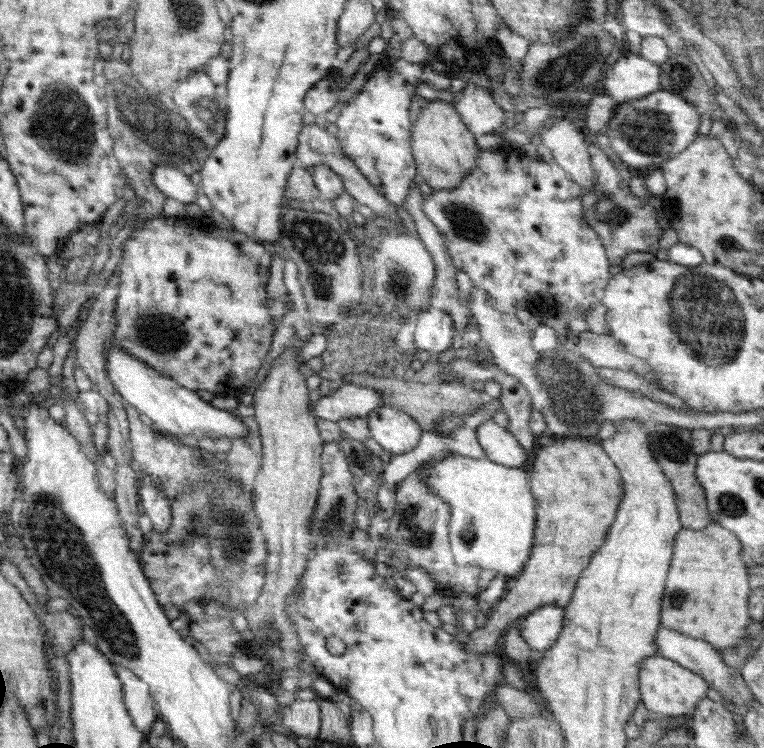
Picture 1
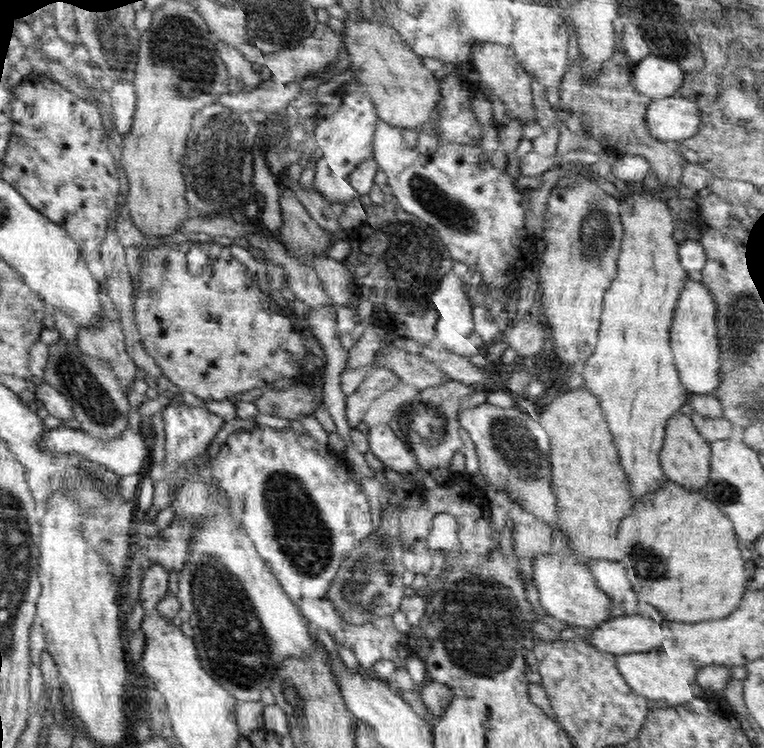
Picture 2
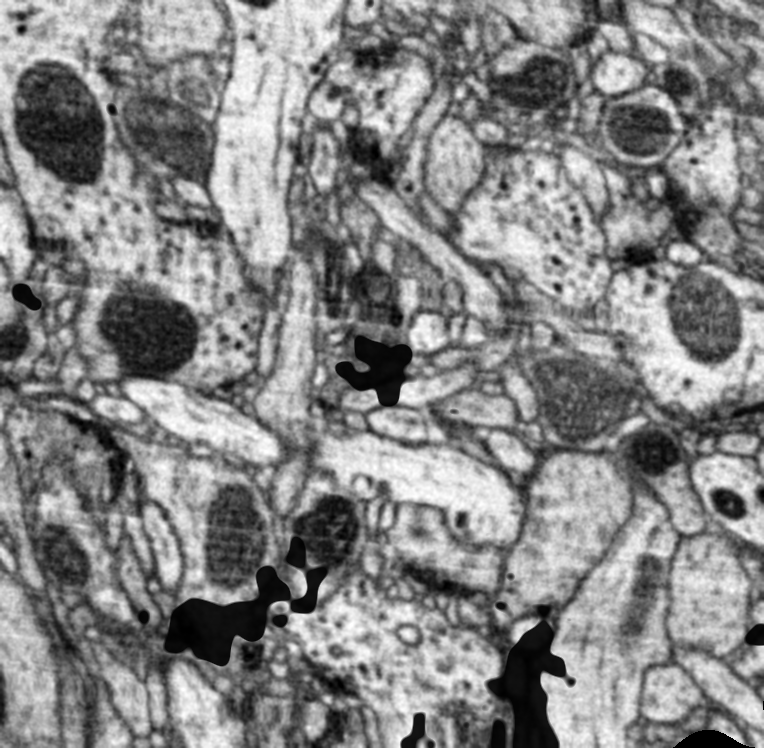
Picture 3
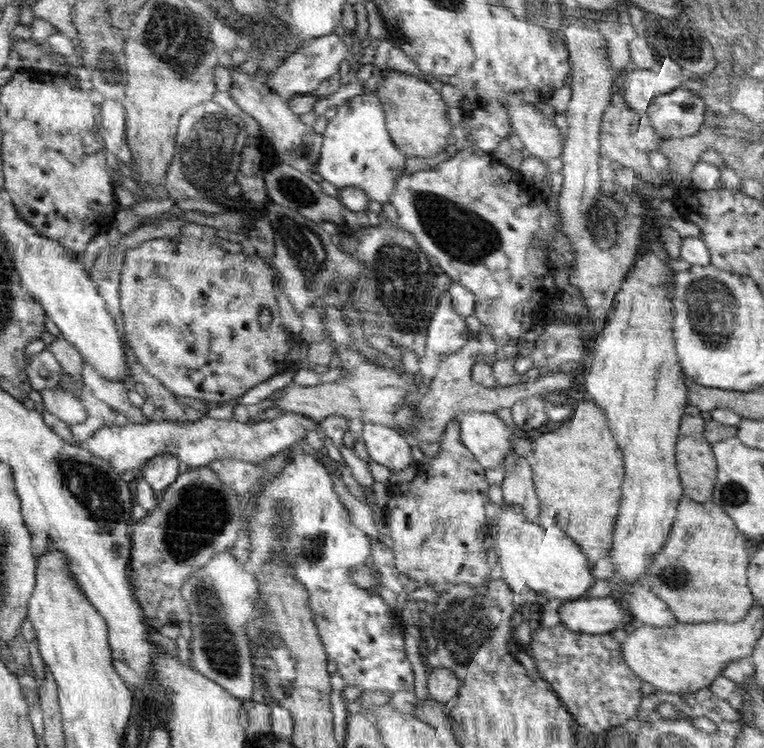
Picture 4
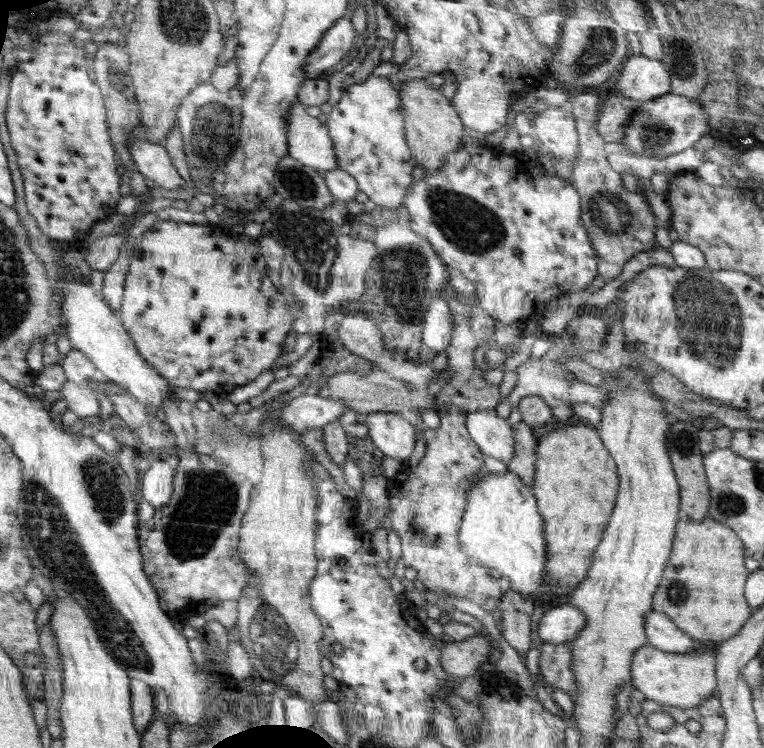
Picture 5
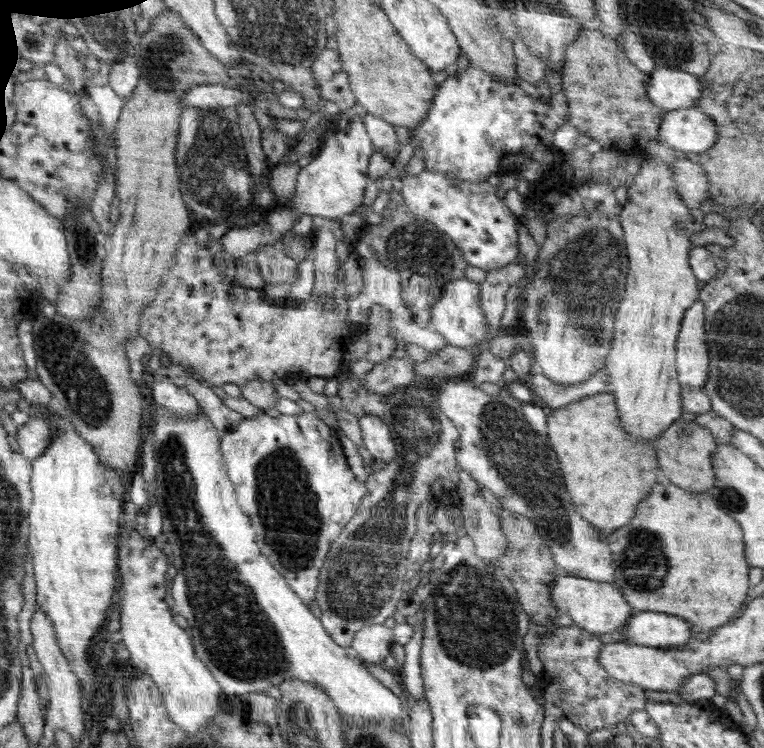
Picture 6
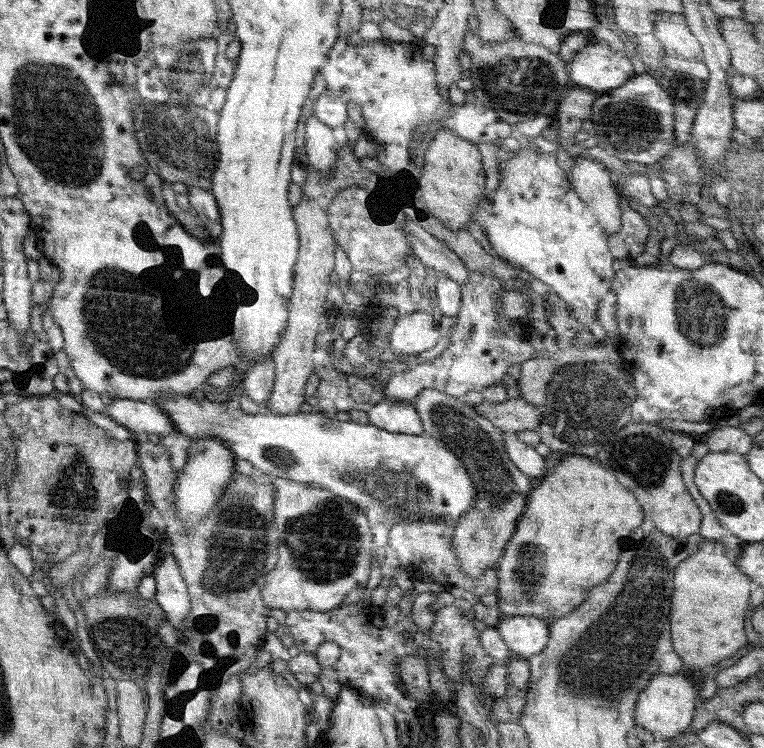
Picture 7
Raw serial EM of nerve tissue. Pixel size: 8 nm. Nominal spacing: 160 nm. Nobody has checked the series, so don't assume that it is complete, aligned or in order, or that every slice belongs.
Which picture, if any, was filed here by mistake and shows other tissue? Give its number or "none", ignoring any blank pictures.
none

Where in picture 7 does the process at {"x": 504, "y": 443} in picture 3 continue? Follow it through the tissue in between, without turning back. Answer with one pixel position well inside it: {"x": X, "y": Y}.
{"x": 526, "y": 459}

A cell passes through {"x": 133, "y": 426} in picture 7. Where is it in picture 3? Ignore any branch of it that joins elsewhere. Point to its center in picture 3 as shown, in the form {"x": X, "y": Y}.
{"x": 111, "y": 409}

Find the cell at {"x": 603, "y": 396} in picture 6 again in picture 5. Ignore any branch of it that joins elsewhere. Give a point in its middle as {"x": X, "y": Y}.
{"x": 576, "y": 484}

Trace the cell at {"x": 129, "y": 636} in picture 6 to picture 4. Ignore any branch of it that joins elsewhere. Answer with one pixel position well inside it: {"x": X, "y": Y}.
{"x": 205, "y": 729}

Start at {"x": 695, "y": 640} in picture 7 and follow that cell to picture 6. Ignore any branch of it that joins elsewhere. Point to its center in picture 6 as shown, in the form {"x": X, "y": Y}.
{"x": 681, "y": 556}

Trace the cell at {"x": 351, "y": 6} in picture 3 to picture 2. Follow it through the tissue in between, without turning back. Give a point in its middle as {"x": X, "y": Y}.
{"x": 314, "y": 53}

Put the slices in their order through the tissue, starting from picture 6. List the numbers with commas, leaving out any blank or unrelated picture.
6, 2, 4, 5, 1, 3, 7

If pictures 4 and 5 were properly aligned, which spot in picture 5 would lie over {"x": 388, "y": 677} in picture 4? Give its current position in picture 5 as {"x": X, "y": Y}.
{"x": 391, "y": 668}

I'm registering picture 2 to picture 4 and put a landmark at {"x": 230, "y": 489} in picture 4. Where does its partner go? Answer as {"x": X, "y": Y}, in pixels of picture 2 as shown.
{"x": 239, "y": 489}

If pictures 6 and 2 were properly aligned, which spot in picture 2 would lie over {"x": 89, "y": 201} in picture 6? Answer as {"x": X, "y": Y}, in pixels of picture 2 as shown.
{"x": 95, "y": 210}

